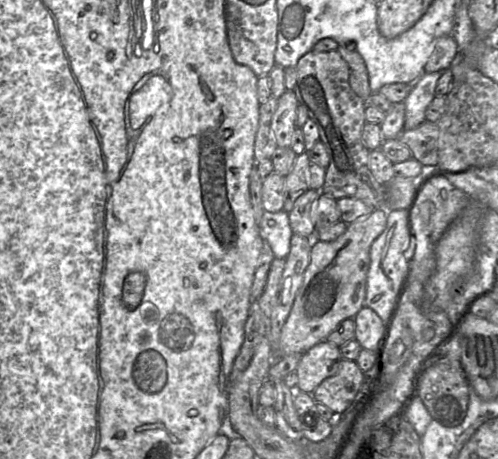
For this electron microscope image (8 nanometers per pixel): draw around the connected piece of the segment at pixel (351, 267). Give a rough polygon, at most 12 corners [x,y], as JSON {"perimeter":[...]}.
{"perimeter":[[386,208],[313,239],[275,357],[303,354],[364,307]]}

